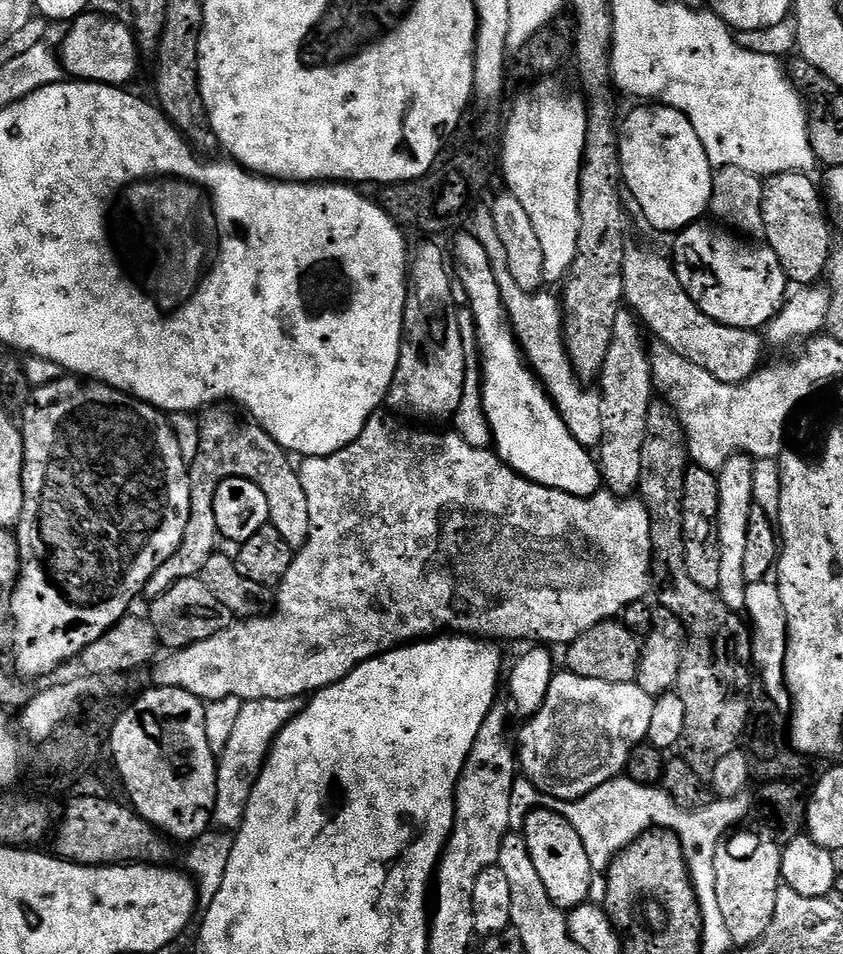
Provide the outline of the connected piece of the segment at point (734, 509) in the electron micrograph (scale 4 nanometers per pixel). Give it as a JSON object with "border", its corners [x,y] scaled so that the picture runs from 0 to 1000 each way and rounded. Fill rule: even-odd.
{"border":[[[872,475],[851,496],[853,505],[853,577],[855,578],[855,609],[851,621],[871,644],[881,643],[886,636],[884,618],[886,612],[881,601],[881,582],[885,581],[885,555],[890,535],[894,531],[893,495],[896,481],[881,475]]]}

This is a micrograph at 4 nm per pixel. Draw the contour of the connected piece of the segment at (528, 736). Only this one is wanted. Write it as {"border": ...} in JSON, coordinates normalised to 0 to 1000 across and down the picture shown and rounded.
{"border":[[[673,702],[661,703],[652,715],[648,736],[620,760],[614,780],[614,805],[626,819],[647,835],[656,834],[660,841],[683,840],[714,824],[720,818],[734,814],[745,804],[745,792],[756,780],[767,777],[771,748],[776,731],[766,727],[752,715],[730,717],[690,711]]]}

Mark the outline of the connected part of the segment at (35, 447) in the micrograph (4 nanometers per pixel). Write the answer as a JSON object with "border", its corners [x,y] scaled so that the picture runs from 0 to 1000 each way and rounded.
{"border":[[[76,392],[71,398],[44,406],[36,416],[37,422],[26,433],[28,454],[28,534],[23,549],[18,550],[17,561],[24,578],[24,602],[19,606],[14,621],[14,640],[12,647],[19,654],[17,677],[12,690],[19,695],[18,703],[25,710],[52,709],[62,704],[75,692],[94,689],[95,681],[107,677],[127,658],[134,658],[146,646],[153,645],[157,632],[170,622],[173,610],[187,597],[197,585],[211,577],[221,560],[221,547],[225,543],[225,486],[218,482],[212,461],[204,450],[200,437],[181,423],[173,422],[120,398],[106,398],[84,392]]]}

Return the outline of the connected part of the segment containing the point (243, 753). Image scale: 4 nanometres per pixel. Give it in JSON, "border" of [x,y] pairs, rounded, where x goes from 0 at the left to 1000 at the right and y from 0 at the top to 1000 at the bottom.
{"border":[[[280,730],[243,737],[242,761],[249,786],[260,790],[256,803],[256,849],[254,864],[261,870],[280,870],[289,860],[297,832],[308,814],[327,771],[356,747],[358,738],[349,734],[287,735]]]}

